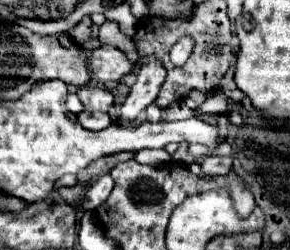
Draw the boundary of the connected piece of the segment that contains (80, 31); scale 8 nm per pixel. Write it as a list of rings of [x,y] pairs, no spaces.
[[[85,17],[77,27],[73,27],[71,31],[69,31],[69,35],[77,41],[77,43],[85,43],[85,41],[89,41],[91,39],[91,19],[89,17]]]

